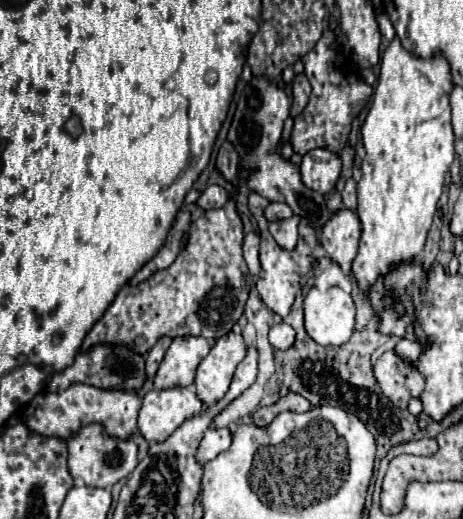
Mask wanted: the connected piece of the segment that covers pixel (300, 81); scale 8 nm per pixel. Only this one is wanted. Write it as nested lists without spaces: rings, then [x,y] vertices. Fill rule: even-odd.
[[[298,74],[292,82],[292,92],[294,92],[294,102],[292,102],[292,108],[290,108],[290,116],[298,116],[304,106],[308,104],[308,98],[310,98],[310,82],[304,74]]]

